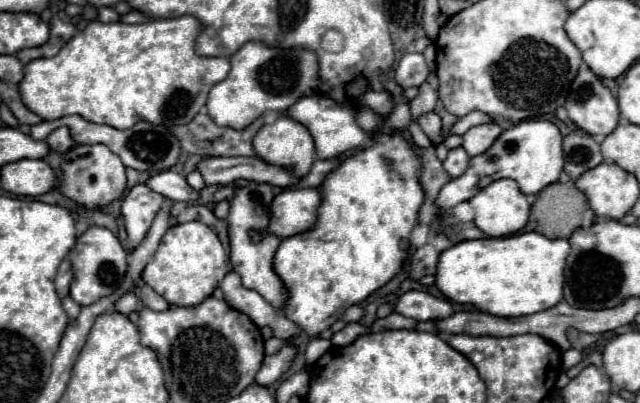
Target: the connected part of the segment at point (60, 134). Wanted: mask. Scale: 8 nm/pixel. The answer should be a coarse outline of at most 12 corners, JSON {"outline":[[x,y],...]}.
{"outline":[[58,127],[46,143],[56,153],[66,153],[74,145],[68,127]]}

